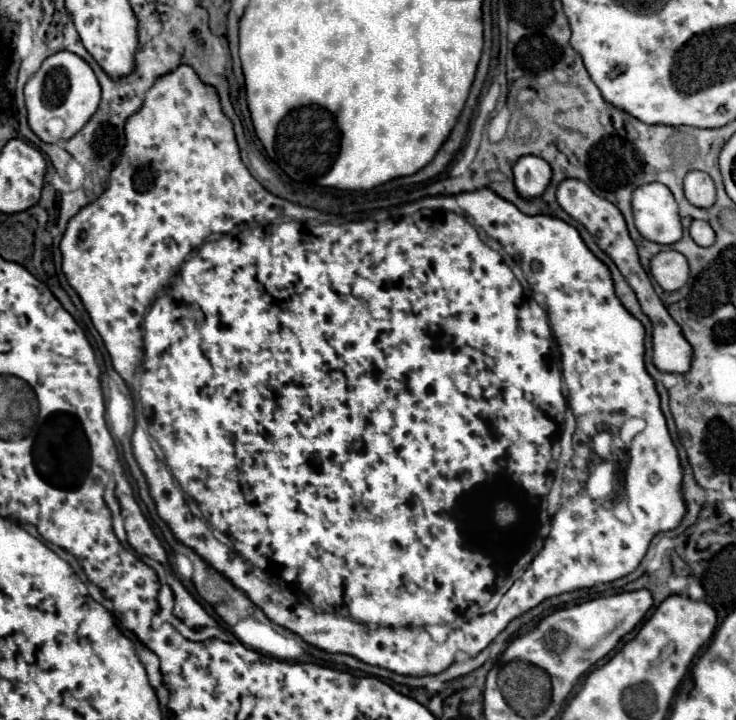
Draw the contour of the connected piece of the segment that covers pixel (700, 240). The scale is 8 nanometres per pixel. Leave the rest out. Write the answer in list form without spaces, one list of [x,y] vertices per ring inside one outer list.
[[[692,220],[690,236],[698,246],[710,246],[710,244],[714,244],[714,238],[716,238],[712,226],[706,224],[704,220]]]

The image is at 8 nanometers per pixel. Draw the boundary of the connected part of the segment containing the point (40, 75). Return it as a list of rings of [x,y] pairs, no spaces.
[[[56,52],[46,58],[40,70],[24,86],[24,102],[28,110],[30,130],[48,144],[72,138],[84,128],[100,104],[100,84],[92,68],[72,52]]]

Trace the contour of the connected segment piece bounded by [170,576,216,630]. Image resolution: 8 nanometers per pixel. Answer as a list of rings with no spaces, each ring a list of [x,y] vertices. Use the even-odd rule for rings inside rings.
[[[174,576],[170,580],[170,588],[174,592],[174,612],[176,616],[190,628],[198,630],[204,626],[214,626],[214,618],[204,610],[204,606],[184,588],[184,584]]]

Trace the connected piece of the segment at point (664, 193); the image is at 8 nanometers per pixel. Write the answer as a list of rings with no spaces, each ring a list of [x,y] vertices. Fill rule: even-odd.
[[[650,182],[638,186],[632,194],[632,212],[636,228],[646,240],[674,244],[682,238],[678,204],[664,184]]]

